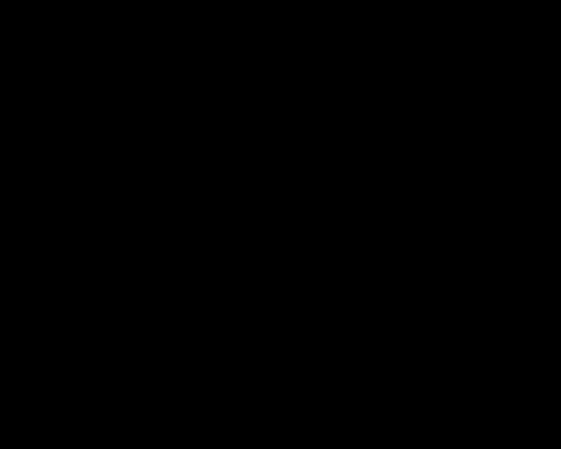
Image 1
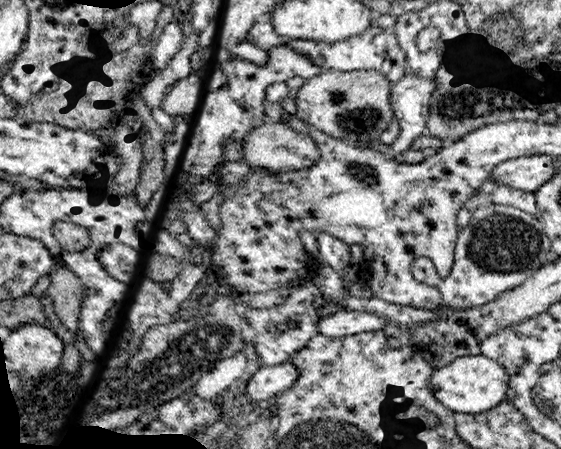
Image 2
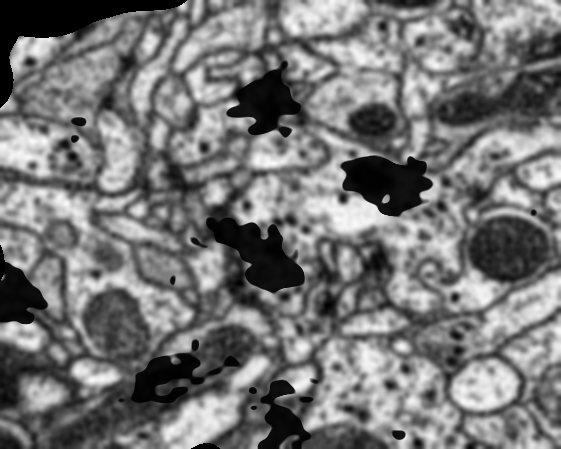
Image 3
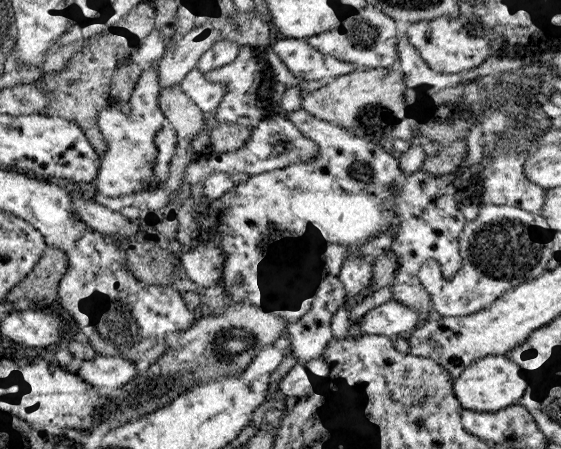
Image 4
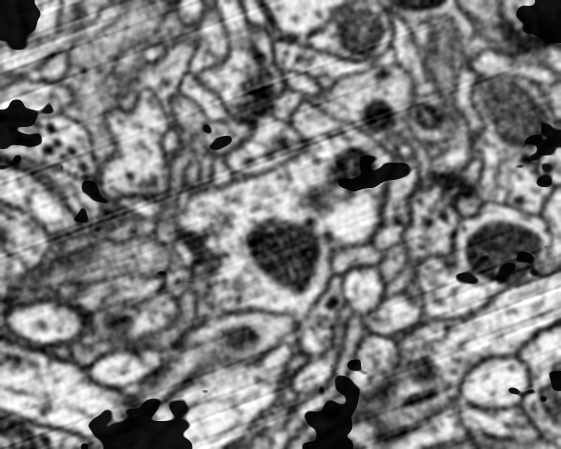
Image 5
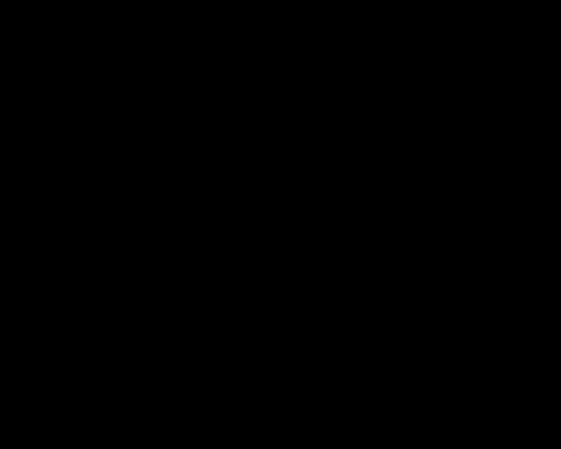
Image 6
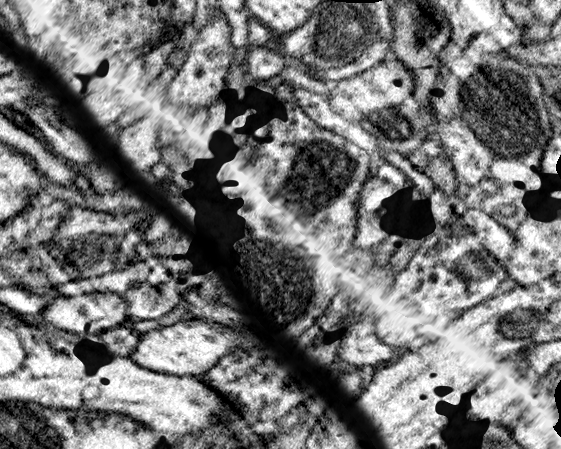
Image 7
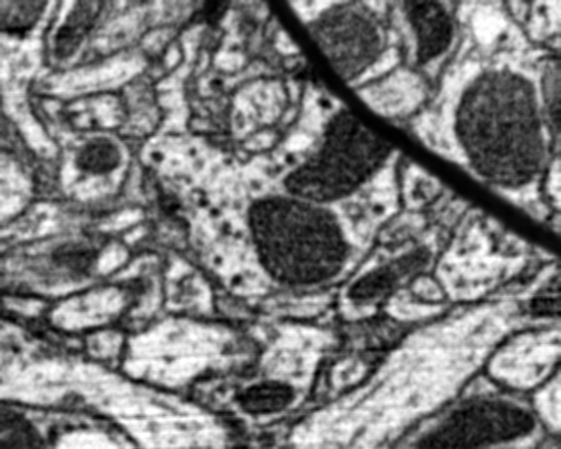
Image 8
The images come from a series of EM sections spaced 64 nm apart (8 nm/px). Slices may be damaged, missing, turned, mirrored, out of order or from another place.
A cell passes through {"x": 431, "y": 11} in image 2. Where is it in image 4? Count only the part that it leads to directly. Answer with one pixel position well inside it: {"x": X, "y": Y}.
{"x": 449, "y": 46}

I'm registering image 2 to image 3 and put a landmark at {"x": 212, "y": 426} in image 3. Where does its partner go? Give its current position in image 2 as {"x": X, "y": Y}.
{"x": 203, "y": 423}

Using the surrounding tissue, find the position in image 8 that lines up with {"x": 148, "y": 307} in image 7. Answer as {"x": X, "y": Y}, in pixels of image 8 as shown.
{"x": 133, "y": 306}

